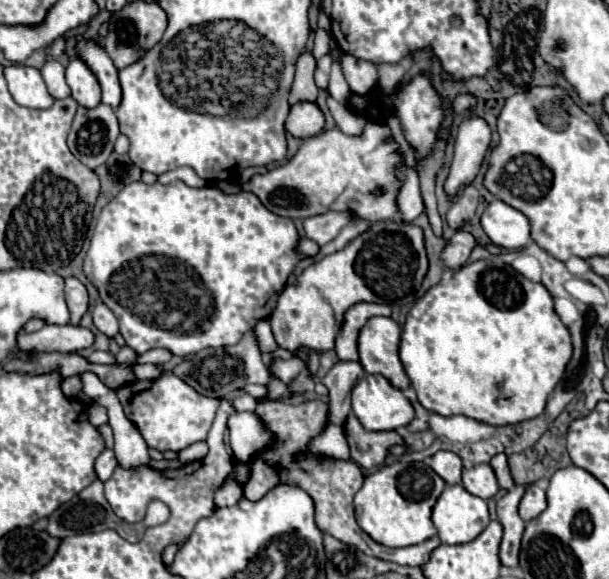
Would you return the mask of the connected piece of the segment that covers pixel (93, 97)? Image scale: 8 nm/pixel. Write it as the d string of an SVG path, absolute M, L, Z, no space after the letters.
M73 58L67 66L67 82L73 92L73 98L77 104L85 108L93 108L101 102L101 86L91 68L81 60Z

